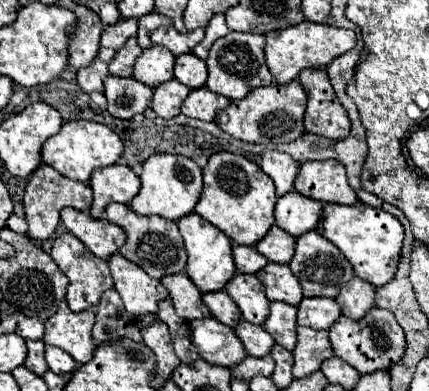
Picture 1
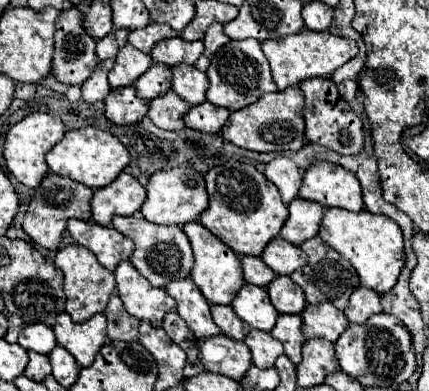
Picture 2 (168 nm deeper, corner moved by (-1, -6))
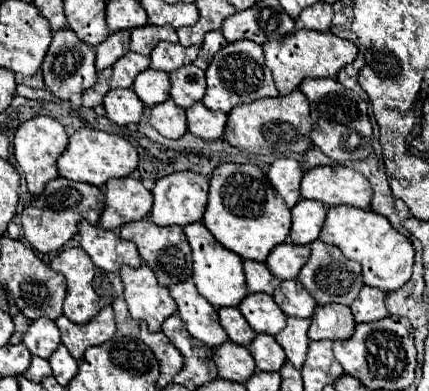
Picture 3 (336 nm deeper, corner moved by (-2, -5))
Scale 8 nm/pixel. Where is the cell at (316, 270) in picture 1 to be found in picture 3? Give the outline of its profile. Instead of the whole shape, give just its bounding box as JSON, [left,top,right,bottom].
[298,239,362,305]

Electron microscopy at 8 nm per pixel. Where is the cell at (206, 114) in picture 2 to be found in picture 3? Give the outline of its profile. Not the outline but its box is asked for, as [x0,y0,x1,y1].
[186,103,226,141]

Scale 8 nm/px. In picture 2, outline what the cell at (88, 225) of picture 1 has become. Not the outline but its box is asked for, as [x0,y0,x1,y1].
[67,218,133,270]

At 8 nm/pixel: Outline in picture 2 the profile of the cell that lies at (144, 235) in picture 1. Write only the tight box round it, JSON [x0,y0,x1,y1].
[113,216,193,288]

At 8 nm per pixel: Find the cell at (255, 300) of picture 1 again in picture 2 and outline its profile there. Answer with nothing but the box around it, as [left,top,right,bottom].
[231,284,279,332]

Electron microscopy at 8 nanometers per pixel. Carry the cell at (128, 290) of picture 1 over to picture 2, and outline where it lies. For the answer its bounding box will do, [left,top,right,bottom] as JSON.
[115,260,175,326]

